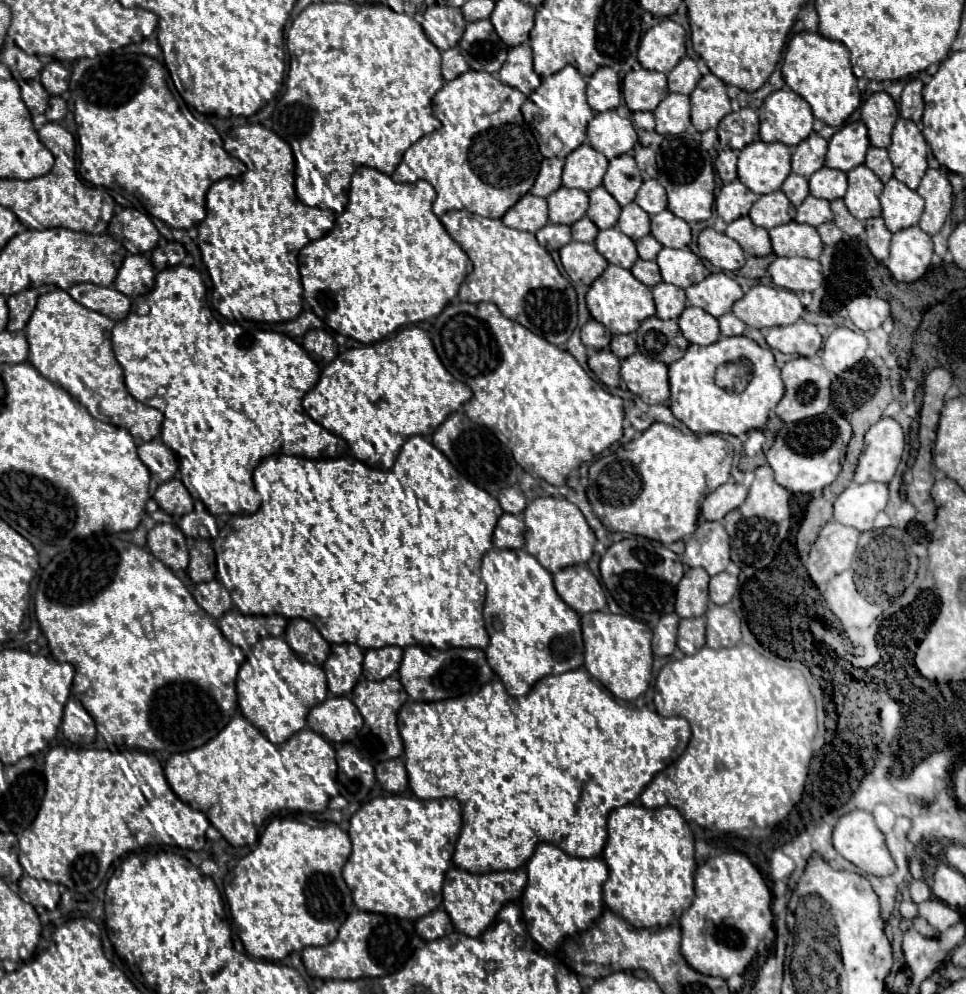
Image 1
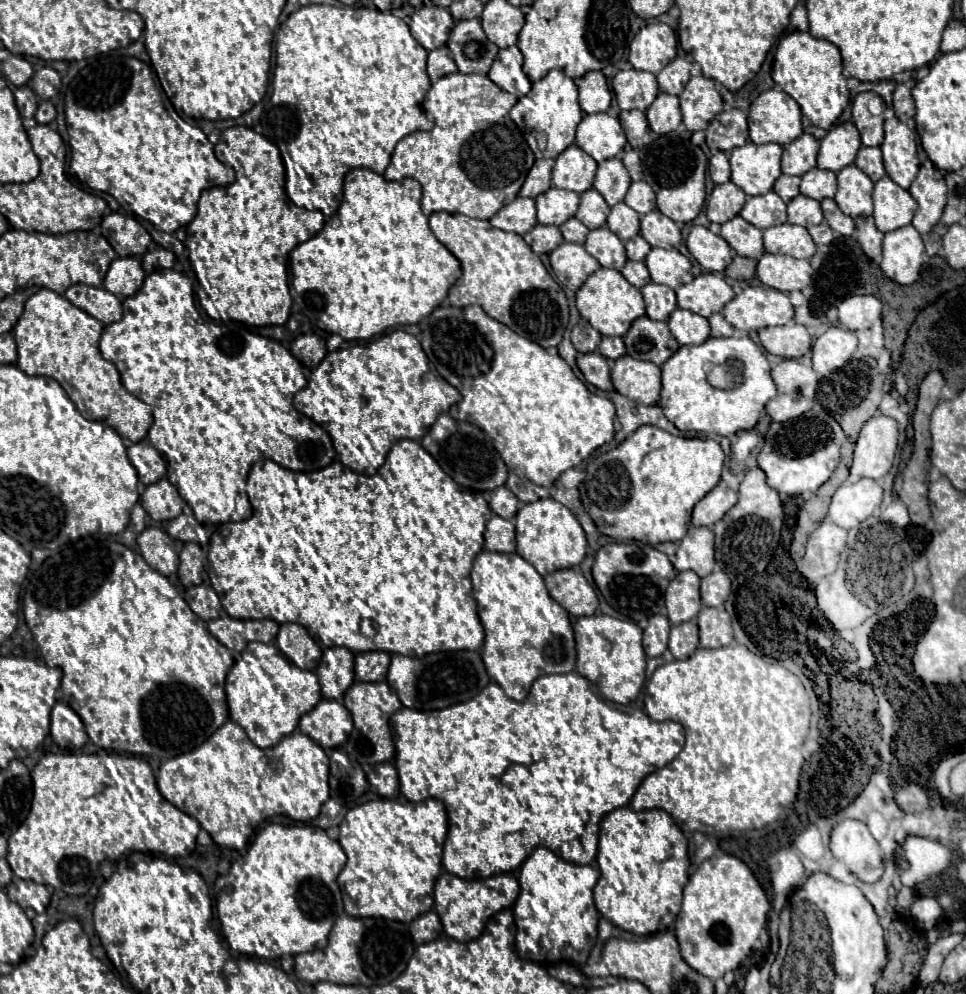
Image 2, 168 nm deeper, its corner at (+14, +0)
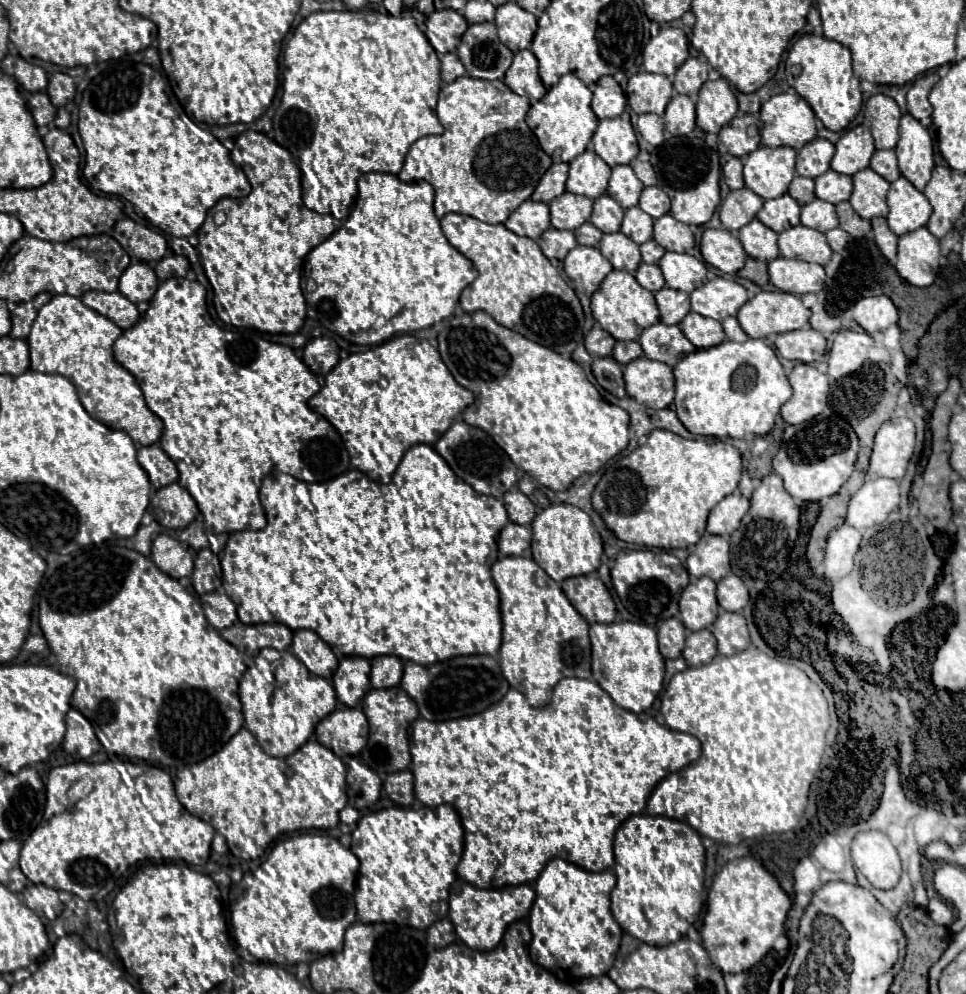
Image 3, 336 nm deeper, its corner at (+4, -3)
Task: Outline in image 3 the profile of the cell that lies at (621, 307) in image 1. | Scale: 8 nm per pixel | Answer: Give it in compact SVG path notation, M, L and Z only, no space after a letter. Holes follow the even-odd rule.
M612 270L604 278L600 288L592 296L592 314L594 314L596 322L606 332L610 332L616 340L638 340L644 328L660 322L654 294L650 290L642 288L636 282L636 278L624 270Z

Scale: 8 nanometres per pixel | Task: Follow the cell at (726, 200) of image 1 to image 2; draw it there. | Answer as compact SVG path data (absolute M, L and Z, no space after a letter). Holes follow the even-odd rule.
M732 181L716 185L706 205L706 216L712 223L726 223L740 213L744 203L746 193Z

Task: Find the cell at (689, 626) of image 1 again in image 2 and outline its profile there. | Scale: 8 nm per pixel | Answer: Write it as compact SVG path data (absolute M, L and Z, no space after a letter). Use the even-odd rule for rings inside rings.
M686 621L670 627L668 649L672 651L674 657L686 659L694 653L696 647L698 647L698 625L694 621Z

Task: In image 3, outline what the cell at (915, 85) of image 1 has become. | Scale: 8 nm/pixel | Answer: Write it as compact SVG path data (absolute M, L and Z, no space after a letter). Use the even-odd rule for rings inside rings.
M930 72L922 78L918 78L912 88L908 90L908 112L920 120L924 126L930 126L932 122L932 106L928 102L928 92L932 90L932 86L940 80L940 76L936 72Z

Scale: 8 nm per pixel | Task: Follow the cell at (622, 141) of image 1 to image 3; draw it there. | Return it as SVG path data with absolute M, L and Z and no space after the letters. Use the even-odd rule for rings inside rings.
M604 118L592 136L594 152L608 164L620 166L630 164L638 156L638 142L630 120Z

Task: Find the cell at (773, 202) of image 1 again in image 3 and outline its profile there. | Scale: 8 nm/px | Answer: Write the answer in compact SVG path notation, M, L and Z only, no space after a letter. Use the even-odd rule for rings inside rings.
M784 194L780 198L766 200L756 218L774 232L784 232L800 224L800 204L790 194Z

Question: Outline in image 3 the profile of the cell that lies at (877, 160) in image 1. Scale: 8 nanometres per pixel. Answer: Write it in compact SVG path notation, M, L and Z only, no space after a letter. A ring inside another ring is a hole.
M876 150L870 160L870 168L884 176L888 182L896 182L900 178L900 168L894 150Z

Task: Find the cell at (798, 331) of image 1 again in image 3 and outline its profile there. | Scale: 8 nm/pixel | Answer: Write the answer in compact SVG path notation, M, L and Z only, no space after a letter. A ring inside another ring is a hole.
M800 328L794 332L772 334L776 336L774 346L782 358L800 360L800 362L816 362L822 360L826 352L826 338L812 328Z

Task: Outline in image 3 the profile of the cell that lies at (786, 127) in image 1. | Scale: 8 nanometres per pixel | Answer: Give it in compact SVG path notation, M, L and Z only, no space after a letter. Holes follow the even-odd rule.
M796 92L772 96L762 104L762 144L800 150L816 138L816 116L810 104Z

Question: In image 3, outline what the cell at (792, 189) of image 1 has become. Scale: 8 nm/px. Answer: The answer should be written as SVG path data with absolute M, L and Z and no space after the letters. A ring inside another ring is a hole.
M796 176L796 178L792 180L792 184L790 184L788 194L790 194L800 206L812 202L812 200L816 198L816 194L814 194L814 180L812 180L812 178Z

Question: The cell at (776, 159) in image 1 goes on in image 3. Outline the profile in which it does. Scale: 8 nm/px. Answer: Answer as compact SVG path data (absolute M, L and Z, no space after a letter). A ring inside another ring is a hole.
M760 146L758 150L742 158L744 182L764 200L778 198L788 192L788 186L796 174L794 162L796 162L794 148Z

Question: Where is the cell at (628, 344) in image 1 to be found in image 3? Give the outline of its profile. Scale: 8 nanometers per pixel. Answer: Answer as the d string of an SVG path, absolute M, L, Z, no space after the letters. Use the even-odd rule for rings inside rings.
M616 342L614 346L614 358L620 362L620 364L628 364L630 360L636 360L640 358L644 352L642 352L642 346L638 342Z

